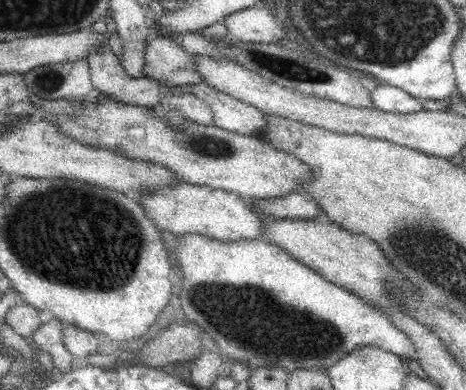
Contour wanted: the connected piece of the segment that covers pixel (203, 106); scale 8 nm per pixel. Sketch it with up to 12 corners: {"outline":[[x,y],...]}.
{"outline":[[164,95],[159,104],[176,106],[186,118],[215,125],[210,103],[193,95]]}

